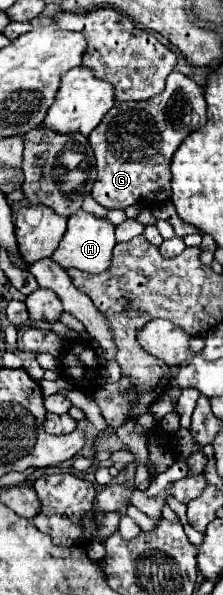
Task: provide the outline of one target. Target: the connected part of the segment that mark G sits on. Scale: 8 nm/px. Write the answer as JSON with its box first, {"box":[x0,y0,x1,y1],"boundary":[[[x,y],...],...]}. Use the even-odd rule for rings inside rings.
{"box":[89,71,207,211],"boundary":[[[173,71],[167,77],[165,91],[151,99],[115,103],[113,109],[105,113],[105,121],[101,121],[101,125],[89,135],[97,161],[97,181],[91,197],[105,209],[121,211],[135,203],[155,207],[167,201],[171,197],[171,157],[189,131],[205,125],[205,109],[207,103],[203,99],[203,89],[179,71]],[[157,129],[161,141],[157,141]]]}

